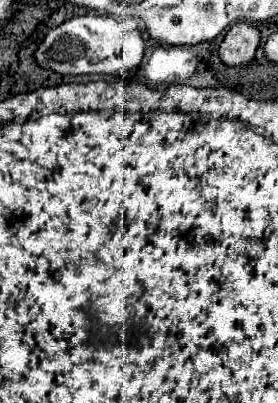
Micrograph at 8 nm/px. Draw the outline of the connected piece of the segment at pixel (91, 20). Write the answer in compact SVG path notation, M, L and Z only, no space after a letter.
M77 16L53 28L37 48L35 58L43 68L63 75L124 75L141 64L143 52L145 40L135 18L119 22L111 16Z

